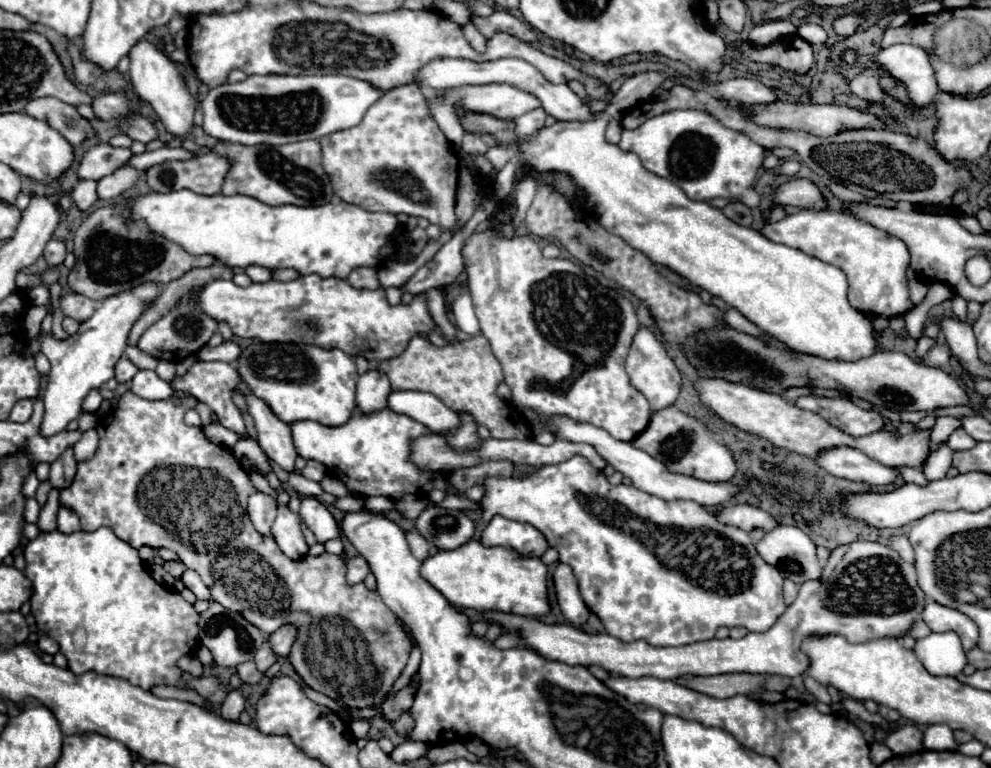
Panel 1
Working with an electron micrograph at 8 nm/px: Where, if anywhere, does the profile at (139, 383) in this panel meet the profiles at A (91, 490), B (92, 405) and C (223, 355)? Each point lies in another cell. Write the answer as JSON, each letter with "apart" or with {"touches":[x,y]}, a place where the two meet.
{"A":{"touches":[151,399]},"B":"apart","C":"apart"}

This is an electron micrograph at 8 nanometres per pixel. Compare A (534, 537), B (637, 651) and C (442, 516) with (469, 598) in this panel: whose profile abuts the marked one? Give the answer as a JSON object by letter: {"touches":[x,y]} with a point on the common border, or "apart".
{"A":{"touches":[508,549]},"B":{"touches":[510,613]},"C":{"touches":[455,547]}}

